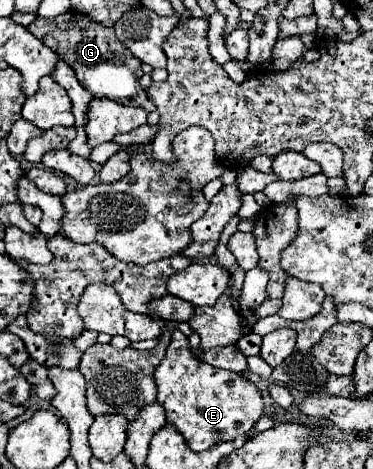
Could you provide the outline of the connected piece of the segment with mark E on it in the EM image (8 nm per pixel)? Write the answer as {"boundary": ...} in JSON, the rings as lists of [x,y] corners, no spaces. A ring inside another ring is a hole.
{"boundary":[[[174,331],[166,357],[154,371],[154,379],[158,385],[158,403],[166,411],[166,421],[184,435],[186,445],[196,453],[248,433],[262,417],[264,403],[260,391],[250,381],[240,379],[238,373],[216,369],[194,359],[188,339],[180,331]]]}

